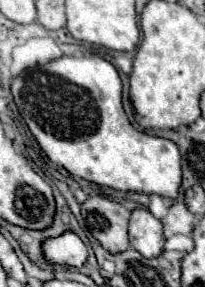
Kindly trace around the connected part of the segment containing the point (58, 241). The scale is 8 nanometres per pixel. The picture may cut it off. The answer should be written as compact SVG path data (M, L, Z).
M66 230L64 234L42 242L42 256L48 264L80 268L88 260L88 250L76 232Z

